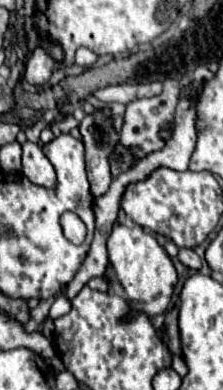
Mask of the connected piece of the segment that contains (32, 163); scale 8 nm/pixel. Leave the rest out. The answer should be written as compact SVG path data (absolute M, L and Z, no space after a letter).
M35 143L23 145L23 171L21 171L31 183L43 185L43 187L55 187L55 169L49 163L49 159L43 155L41 147Z

